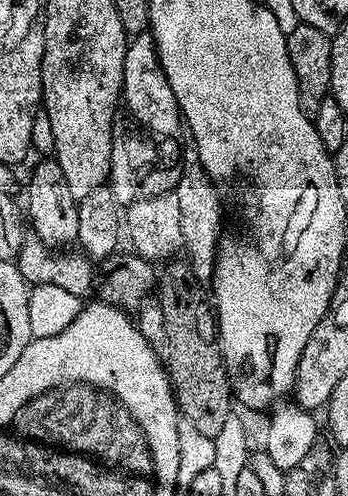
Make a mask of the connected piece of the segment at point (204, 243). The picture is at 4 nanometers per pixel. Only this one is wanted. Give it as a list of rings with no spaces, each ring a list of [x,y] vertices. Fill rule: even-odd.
[[[185,123],[182,124],[178,128],[176,140],[182,144],[182,170],[178,173],[178,186],[173,186],[172,191],[176,199],[180,199],[180,228],[183,231],[184,253],[190,256],[188,258],[190,270],[195,273],[199,281],[206,283],[213,278],[213,264],[218,257],[218,242],[224,233],[222,230],[222,201],[218,198],[220,189],[200,163],[196,135],[192,135],[192,127],[188,127]]]

